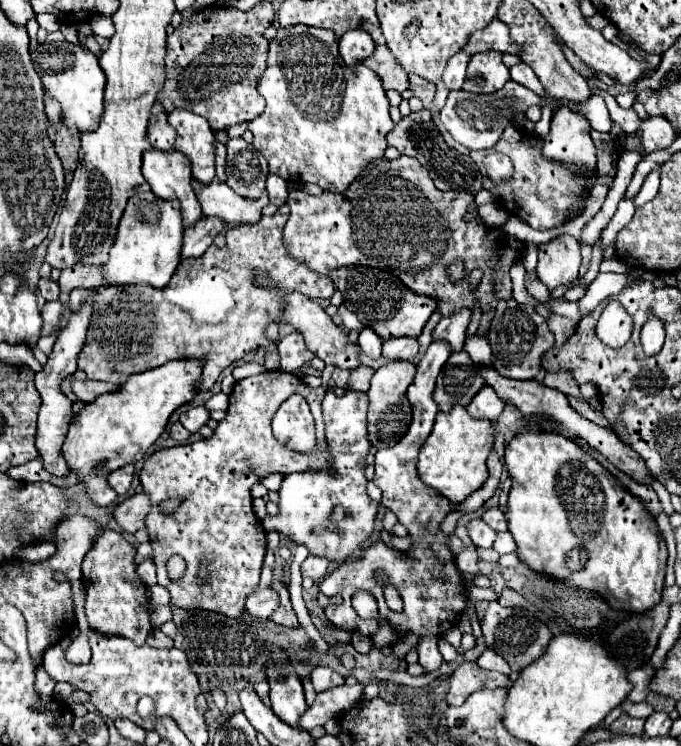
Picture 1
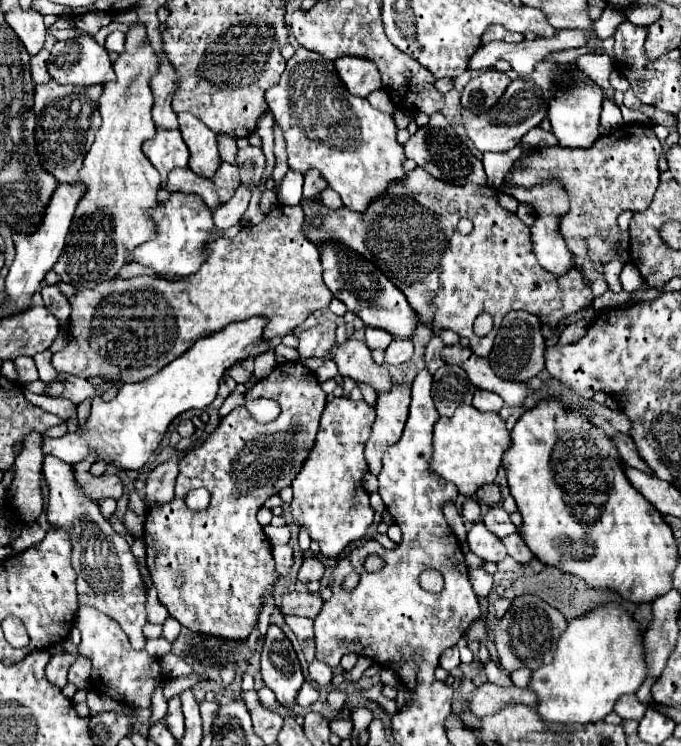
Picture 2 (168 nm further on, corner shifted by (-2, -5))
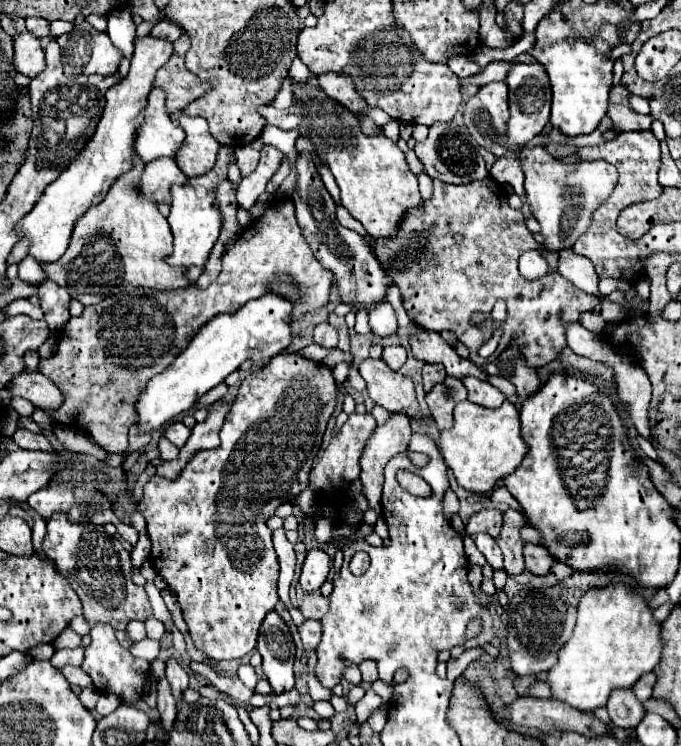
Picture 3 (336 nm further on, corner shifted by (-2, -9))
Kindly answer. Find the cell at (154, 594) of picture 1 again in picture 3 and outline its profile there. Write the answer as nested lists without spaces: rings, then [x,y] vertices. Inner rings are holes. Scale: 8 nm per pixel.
[[[156,618],[146,620],[146,636],[148,636],[148,638],[160,640],[160,638],[164,636],[164,632],[166,632],[166,628],[164,628],[164,624],[162,624],[160,620],[156,620]]]

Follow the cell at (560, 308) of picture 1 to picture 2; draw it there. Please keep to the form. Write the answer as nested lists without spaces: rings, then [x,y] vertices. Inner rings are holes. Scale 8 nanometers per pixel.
[[[416,166],[412,172],[406,174],[406,178],[390,182],[386,194],[374,198],[368,204],[368,210],[364,212],[348,212],[346,208],[340,208],[340,212],[330,210],[322,202],[310,198],[304,198],[300,206],[306,214],[304,234],[312,244],[320,246],[336,242],[370,260],[382,274],[386,274],[386,278],[390,278],[406,294],[410,306],[418,312],[420,320],[426,326],[430,326],[434,332],[452,330],[458,336],[470,338],[470,348],[478,356],[490,354],[498,326],[504,314],[510,310],[526,310],[554,326],[556,320],[576,314],[588,308],[588,304],[592,302],[590,286],[582,280],[582,274],[576,266],[572,266],[566,276],[554,278],[552,274],[548,274],[548,270],[544,270],[538,264],[532,252],[530,228],[524,226],[516,214],[500,208],[490,186],[444,184],[442,180],[436,180],[426,170]],[[462,216],[468,216],[474,222],[474,230],[468,236],[456,230],[458,220]],[[316,218],[320,220],[320,224],[314,224]],[[482,312],[488,312],[494,318],[494,330],[488,336],[478,338],[472,330],[472,324],[474,318]]]

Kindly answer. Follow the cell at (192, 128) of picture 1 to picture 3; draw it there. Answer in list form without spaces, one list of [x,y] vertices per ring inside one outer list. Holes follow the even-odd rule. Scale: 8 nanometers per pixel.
[[[182,110],[172,118],[186,132],[186,138],[176,154],[176,164],[188,178],[204,176],[212,170],[216,154],[220,150],[220,144],[212,138],[208,130],[208,122],[204,118],[192,118]]]

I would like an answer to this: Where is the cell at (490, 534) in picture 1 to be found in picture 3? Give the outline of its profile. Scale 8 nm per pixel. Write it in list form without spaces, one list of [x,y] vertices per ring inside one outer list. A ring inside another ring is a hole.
[[[472,534],[472,540],[474,540],[474,544],[478,546],[478,550],[486,556],[488,564],[490,564],[494,570],[502,568],[502,550],[500,550],[500,546],[496,544],[494,538],[490,538],[488,534]]]

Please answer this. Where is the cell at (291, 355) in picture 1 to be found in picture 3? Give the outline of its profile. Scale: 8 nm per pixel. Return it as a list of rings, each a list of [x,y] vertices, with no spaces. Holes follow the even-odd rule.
[[[320,322],[314,328],[314,342],[322,344],[326,348],[334,348],[338,344],[338,330],[328,322]]]

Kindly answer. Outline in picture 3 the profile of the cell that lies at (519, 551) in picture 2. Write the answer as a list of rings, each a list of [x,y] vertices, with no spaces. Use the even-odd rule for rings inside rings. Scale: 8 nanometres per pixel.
[[[534,544],[524,546],[524,558],[526,558],[526,568],[536,576],[548,574],[552,570],[552,564],[556,562],[554,556],[544,546],[534,546]]]

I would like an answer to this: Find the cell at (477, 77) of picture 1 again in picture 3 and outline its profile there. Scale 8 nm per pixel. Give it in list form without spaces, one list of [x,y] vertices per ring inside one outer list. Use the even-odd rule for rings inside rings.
[[[492,82],[492,84],[482,86],[478,90],[478,94],[472,96],[464,104],[464,122],[466,122],[472,138],[476,140],[478,146],[492,152],[496,158],[506,154],[506,122],[508,122],[508,118],[510,118],[510,110],[508,110],[508,86],[506,86],[506,82]]]

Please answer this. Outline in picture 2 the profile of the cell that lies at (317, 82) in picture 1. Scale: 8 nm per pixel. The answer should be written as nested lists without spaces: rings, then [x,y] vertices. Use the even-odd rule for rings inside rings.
[[[304,46],[296,48],[294,56],[286,62],[286,70],[278,86],[266,90],[266,102],[270,112],[274,114],[278,128],[284,134],[290,170],[300,174],[318,170],[328,182],[328,188],[340,194],[346,208],[364,212],[374,198],[386,192],[390,180],[402,178],[406,174],[402,170],[402,162],[406,160],[406,156],[400,142],[396,140],[396,124],[392,114],[374,108],[366,98],[352,96],[346,90],[344,82],[338,78],[334,62],[314,54],[312,50],[306,50]]]

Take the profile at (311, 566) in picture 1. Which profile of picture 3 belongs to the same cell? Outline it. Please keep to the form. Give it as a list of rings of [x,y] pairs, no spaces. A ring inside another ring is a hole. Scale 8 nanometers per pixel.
[[[312,548],[304,560],[302,566],[302,574],[300,574],[300,586],[308,592],[318,590],[322,586],[322,582],[326,580],[330,570],[330,558],[324,550],[320,548]]]

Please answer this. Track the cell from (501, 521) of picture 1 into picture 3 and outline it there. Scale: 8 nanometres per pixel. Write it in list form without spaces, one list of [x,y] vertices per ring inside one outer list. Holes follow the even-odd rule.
[[[488,508],[480,510],[470,516],[466,524],[466,534],[476,534],[476,532],[486,532],[490,536],[498,536],[502,530],[502,512],[498,508]]]

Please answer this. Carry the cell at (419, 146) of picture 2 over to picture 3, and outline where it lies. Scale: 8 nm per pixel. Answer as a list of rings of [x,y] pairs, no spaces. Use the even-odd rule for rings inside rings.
[[[436,122],[430,126],[430,134],[424,142],[418,142],[414,148],[416,156],[426,168],[426,174],[430,178],[438,178],[448,184],[468,184],[478,178],[486,178],[488,170],[484,166],[484,160],[478,152],[478,148],[470,142],[470,134],[466,130],[460,130],[454,122]]]

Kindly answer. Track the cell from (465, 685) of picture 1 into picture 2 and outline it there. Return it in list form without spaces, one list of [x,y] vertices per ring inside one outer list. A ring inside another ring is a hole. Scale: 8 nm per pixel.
[[[484,682],[476,686],[468,698],[468,708],[476,716],[486,716],[496,712],[504,704],[528,704],[534,706],[536,698],[530,688],[518,688],[518,686],[496,686],[492,682]]]

